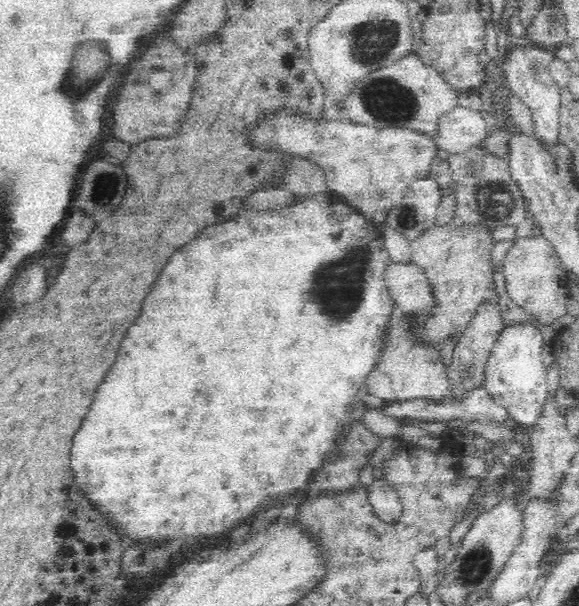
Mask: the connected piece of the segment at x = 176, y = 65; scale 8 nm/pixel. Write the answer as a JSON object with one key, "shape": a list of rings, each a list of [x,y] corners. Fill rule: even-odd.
{"shape":[[[156,35],[146,51],[128,67],[112,111],[110,129],[114,137],[132,145],[144,139],[158,137],[162,141],[175,137],[185,121],[196,81],[197,63],[193,51],[174,45],[170,37]]]}

